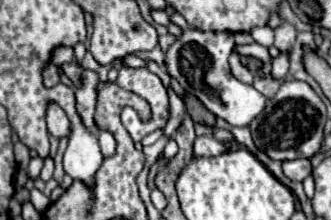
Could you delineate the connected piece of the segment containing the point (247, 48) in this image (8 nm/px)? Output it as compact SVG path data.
M252 43L252 45L236 45L236 53L238 55L250 55L250 57L256 57L260 59L262 63L270 63L272 57L268 53L268 47L260 45L260 43Z

